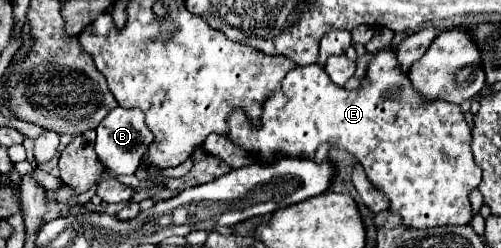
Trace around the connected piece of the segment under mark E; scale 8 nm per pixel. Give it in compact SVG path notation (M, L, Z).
M392 47L378 51L370 59L362 85L352 91L334 85L330 77L326 77L326 71L318 65L296 65L284 77L282 89L272 93L262 103L260 125L254 125L240 109L230 113L228 139L240 149L252 153L260 163L272 163L282 157L312 159L322 143L342 147L364 165L372 185L376 185L390 199L390 211L400 215L404 225L412 229L468 225L474 219L468 195L478 187L482 171L472 159L472 133L460 111L460 105L450 105L446 101L422 105L422 97L412 89L410 79L400 73Z

